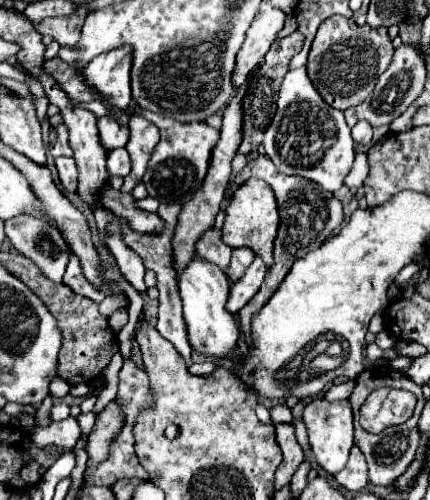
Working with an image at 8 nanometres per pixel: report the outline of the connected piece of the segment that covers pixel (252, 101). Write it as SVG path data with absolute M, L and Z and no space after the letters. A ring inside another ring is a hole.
M294 32L286 38L278 38L274 42L274 46L270 48L270 52L266 54L264 58L264 64L258 66L258 70L254 70L254 74L250 74L248 78L248 90L246 90L246 96L242 100L242 110L244 110L244 124L242 124L242 130L244 130L244 140L238 148L238 154L252 154L258 150L258 146L262 144L262 136L264 136L264 130L270 126L272 118L277 111L277 99L278 90L280 90L280 84L282 84L282 78L284 74L288 72L288 62L290 58L302 48L302 34L300 32Z

